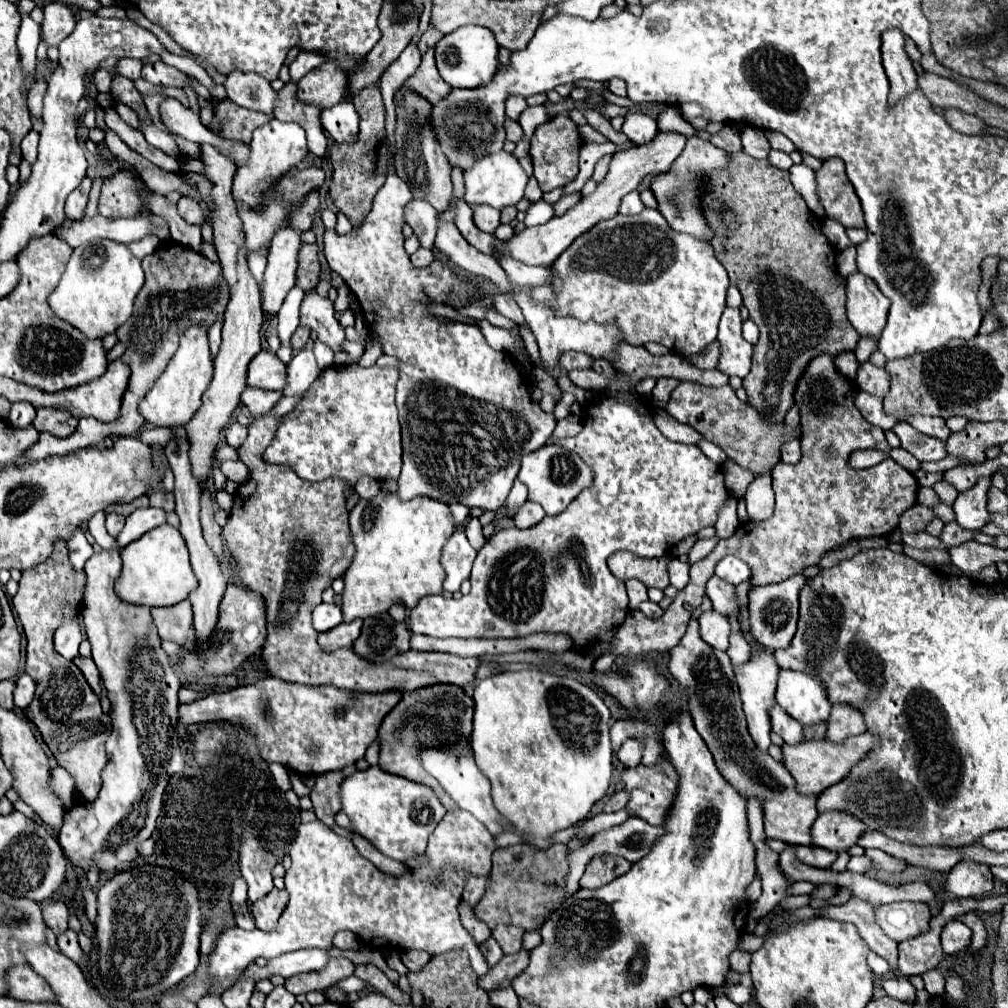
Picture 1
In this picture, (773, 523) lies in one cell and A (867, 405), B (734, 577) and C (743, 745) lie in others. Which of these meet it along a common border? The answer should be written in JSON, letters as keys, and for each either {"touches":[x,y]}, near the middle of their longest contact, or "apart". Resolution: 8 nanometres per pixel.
{"A":{"touches":[864,416]},"B":{"touches":[738,558]},"C":{"touches":[681,637]}}

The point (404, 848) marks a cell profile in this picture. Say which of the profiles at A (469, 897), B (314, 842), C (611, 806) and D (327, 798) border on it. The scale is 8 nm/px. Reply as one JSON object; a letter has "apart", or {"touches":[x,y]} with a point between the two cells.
{"A":"apart","B":{"touches":[433,830]},"C":"apart","D":{"touches":[339,788]}}

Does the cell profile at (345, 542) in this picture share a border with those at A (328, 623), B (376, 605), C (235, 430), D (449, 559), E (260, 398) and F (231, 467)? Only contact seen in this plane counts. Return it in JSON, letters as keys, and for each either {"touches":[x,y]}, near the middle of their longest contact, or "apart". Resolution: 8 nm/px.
{"A":{"touches":[311,618]},"B":{"touches":[352,542]},"C":{"touches":[245,438]},"D":"apart","E":{"touches":[261,414]},"F":{"touches":[248,470]}}

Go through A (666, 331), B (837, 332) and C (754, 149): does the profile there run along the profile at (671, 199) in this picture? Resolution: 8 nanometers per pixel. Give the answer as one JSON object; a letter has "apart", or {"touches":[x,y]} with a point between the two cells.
{"A":{"touches":[679,230]},"B":{"touches":[699,198]},"C":"apart"}

